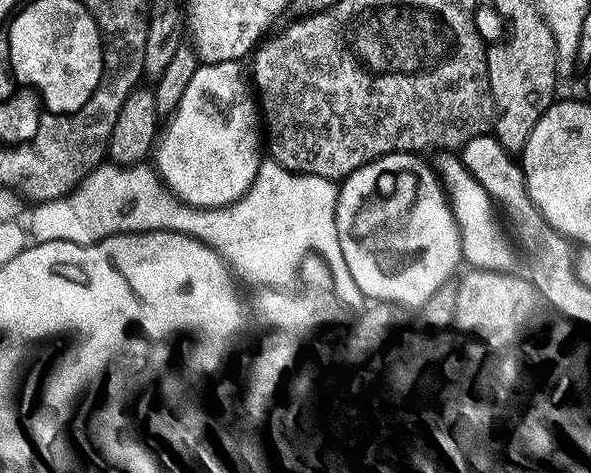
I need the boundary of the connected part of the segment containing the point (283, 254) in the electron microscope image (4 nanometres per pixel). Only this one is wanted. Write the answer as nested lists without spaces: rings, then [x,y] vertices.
[[[272,158],[262,159],[257,167],[253,184],[233,204],[222,208],[193,208],[178,200],[172,192],[156,183],[148,184],[137,176],[125,176],[121,180],[121,204],[109,204],[109,172],[105,166],[98,166],[73,189],[72,192],[57,200],[46,200],[38,203],[37,208],[29,216],[27,236],[32,243],[55,242],[66,240],[76,244],[94,244],[124,232],[178,232],[187,234],[199,242],[203,242],[211,250],[215,250],[225,259],[225,263],[242,281],[250,280],[257,286],[285,286],[293,275],[301,272],[301,261],[310,254],[316,254],[329,270],[329,280],[337,291],[337,296],[345,304],[362,303],[363,297],[359,286],[355,286],[355,278],[351,278],[351,270],[347,270],[347,262],[343,262],[343,250],[339,250],[339,234],[335,230],[335,206],[337,205],[338,185],[332,180],[324,180],[318,176],[308,176],[298,172],[288,172]]]

